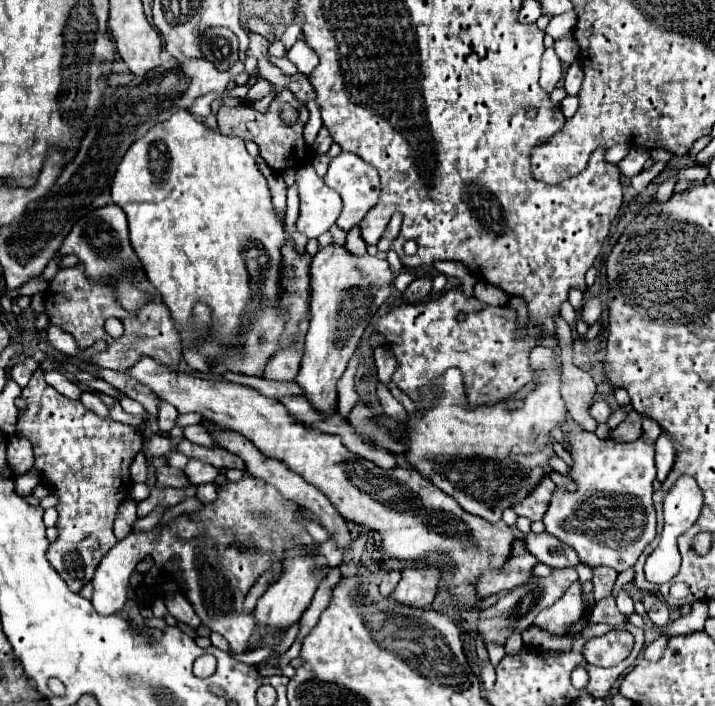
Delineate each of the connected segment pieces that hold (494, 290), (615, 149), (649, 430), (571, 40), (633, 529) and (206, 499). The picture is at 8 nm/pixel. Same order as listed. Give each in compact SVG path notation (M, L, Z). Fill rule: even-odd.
M480 280L476 286L474 286L474 296L482 302L488 302L488 304L508 304L510 300L510 294L506 294L504 290L500 290L498 286L492 286L492 284L484 284L484 280Z
M616 144L616 146L612 146L612 148L608 148L608 150L606 150L604 160L606 160L608 164L618 164L620 160L624 160L624 156L628 154L628 150L630 150L630 146Z
M644 418L644 438L648 440L648 442L656 442L656 438L662 434L662 428L654 422L654 420L650 420L650 418Z
M568 34L568 36L560 38L560 40L556 40L554 50L556 50L556 54L562 58L564 64L572 64L572 62L576 62L576 58L578 58L580 46L578 46L576 38L574 38L572 34Z
M572 430L564 434L572 464L566 472L576 484L576 492L556 486L552 502L544 514L546 532L574 548L580 562L588 566L608 566L624 572L656 536L656 512L652 504L652 482L656 478L654 444L638 438L630 444L600 440L594 432Z
M206 483L197 486L196 498L203 504L213 502L217 498L217 489L213 483Z

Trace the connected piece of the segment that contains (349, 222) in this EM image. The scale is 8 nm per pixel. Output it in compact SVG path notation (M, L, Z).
M342 152L340 156L336 156L330 162L330 166L328 166L328 172L324 176L324 182L342 196L344 206L342 206L342 214L336 220L336 226L344 234L348 234L364 218L364 214L378 202L378 196L380 196L380 176L378 176L378 170L372 170L372 164L364 162L356 154Z

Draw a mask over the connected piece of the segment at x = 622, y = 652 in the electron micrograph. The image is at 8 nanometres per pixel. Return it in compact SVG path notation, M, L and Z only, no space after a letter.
M612 630L604 636L592 638L584 644L582 654L588 664L594 666L616 666L622 662L634 646L634 636L624 630Z

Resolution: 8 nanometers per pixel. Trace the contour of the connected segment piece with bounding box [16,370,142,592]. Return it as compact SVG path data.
M36 370L30 378L30 384L22 390L22 396L28 402L28 410L20 412L18 416L18 434L26 436L32 442L34 448L34 470L38 470L40 480L50 482L50 486L56 486L56 494L60 496L60 504L56 506L60 518L58 518L58 538L48 546L46 558L52 564L52 568L62 576L62 580L68 584L72 592L80 592L86 582L92 580L94 570L98 568L100 560L106 556L106 552L118 542L112 526L118 512L118 506L128 498L132 478L130 478L130 464L134 456L142 448L140 432L136 432L134 426L126 426L122 422L114 422L112 418L100 418L86 406L82 406L80 400L70 400L62 396L58 390L54 390L50 384L44 382L44 372Z

